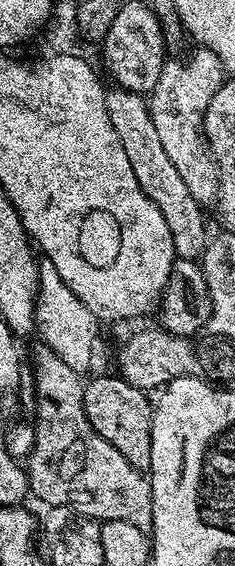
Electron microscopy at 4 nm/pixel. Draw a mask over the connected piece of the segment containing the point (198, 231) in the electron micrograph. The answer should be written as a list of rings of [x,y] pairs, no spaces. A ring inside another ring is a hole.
[[[110,88],[106,91],[106,107],[108,108],[108,120],[112,120],[112,128],[116,128],[116,136],[120,136],[120,145],[128,156],[128,164],[132,164],[136,184],[140,184],[144,196],[148,196],[148,200],[152,200],[152,204],[160,208],[160,216],[164,216],[164,221],[168,223],[168,228],[172,232],[175,255],[180,258],[201,259],[208,241],[206,222],[202,219],[203,207],[192,196],[192,192],[188,192],[188,184],[184,184],[180,172],[176,172],[176,164],[168,160],[168,152],[164,152],[164,144],[160,144],[160,136],[156,133],[156,124],[152,124],[147,99],[141,94]]]

